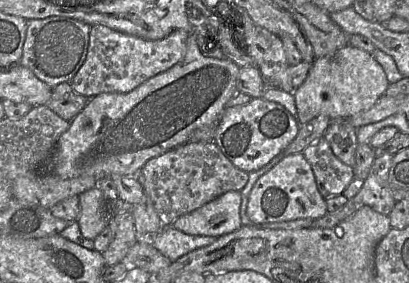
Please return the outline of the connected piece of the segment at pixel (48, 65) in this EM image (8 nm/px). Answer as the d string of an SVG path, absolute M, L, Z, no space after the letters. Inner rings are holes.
M64 16L27 20L19 64L30 69L52 89L60 83L70 83L85 60L90 27L91 25L85 22Z

